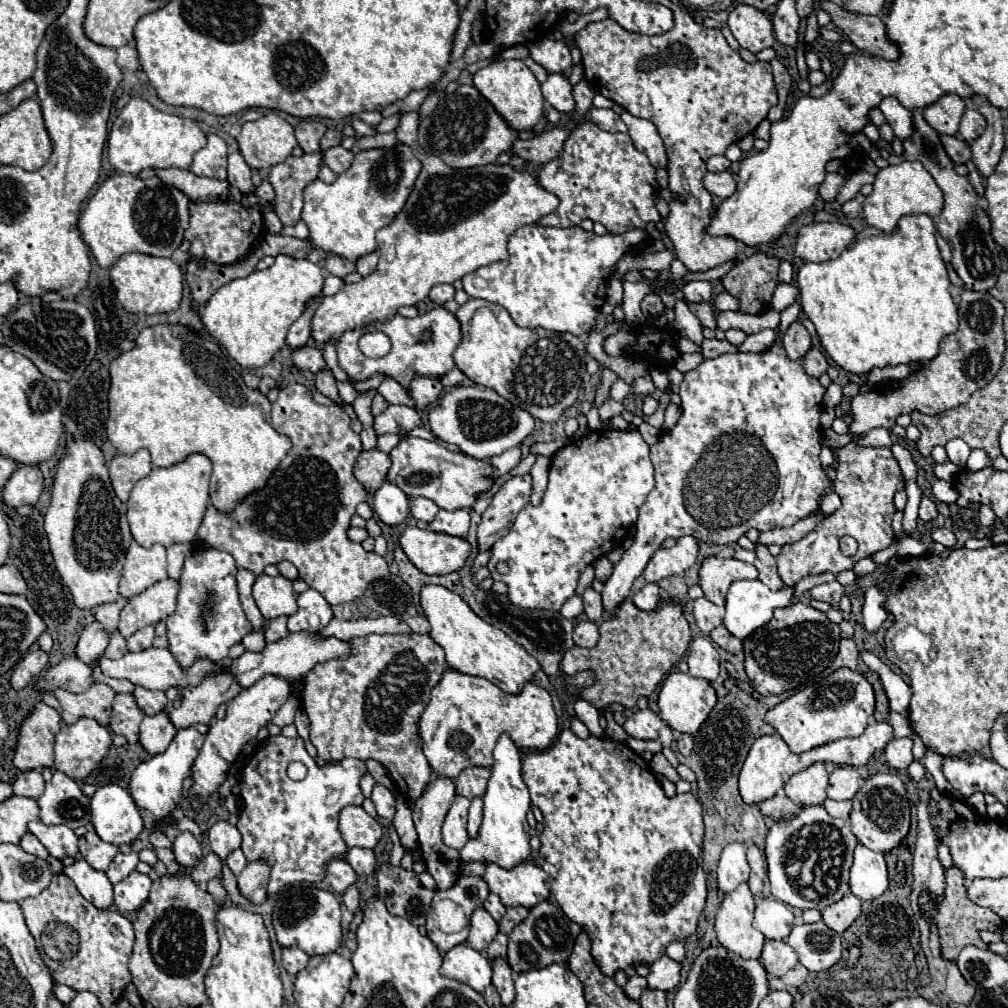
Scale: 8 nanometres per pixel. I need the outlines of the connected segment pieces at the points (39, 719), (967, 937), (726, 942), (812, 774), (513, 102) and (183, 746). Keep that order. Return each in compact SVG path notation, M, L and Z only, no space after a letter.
M39 702L25 718L19 730L13 764L19 770L37 770L53 766L53 744L61 730L61 716L55 708Z
M951 866L945 870L945 892L943 892L943 900L935 912L935 926L937 926L941 950L947 958L957 958L959 950L969 944L973 944L977 948L985 948L985 944L979 938L979 932L981 930L997 932L997 930L1003 930L1003 926L1005 926L1003 920L993 910L981 908L967 898L967 888L963 882L965 882L965 876L957 866Z
M743 882L739 888L723 896L721 908L715 920L717 940L727 952L739 954L741 958L759 958L765 936L753 928L753 910L755 900L749 892L749 886Z
M815 762L813 766L809 766L789 778L789 782L785 784L785 794L803 806L823 804L823 800L827 798L827 794L825 794L827 778L829 778L829 774L825 770L825 764Z
M499 60L489 64L483 70L477 70L473 74L475 88L491 102L491 106L497 110L497 114L515 130L525 132L533 130L543 114L543 96L541 86L533 72L521 62L521 60Z
M193 726L179 730L177 736L171 740L169 748L145 762L141 762L129 782L129 792L135 800L135 804L147 812L151 812L157 818L167 818L175 812L175 808L181 802L181 792L183 792L183 782L191 776L191 766L203 746L203 734L197 732Z

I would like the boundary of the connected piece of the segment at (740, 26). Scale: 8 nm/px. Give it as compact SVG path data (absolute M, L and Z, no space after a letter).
M747 4L735 6L729 12L727 26L737 38L737 42L741 44L741 48L747 48L753 54L773 46L775 42L771 20L753 6L747 6Z

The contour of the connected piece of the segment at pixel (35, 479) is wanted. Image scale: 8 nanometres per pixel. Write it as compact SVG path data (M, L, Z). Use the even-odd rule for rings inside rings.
M19 466L3 488L3 502L11 508L35 504L43 490L43 474L39 468Z

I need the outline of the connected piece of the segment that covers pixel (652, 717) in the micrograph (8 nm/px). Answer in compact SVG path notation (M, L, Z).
M649 708L637 710L623 724L623 728L627 730L627 734L631 738L637 738L637 740L657 740L659 738L659 730L663 726L665 726L665 722L655 712L651 712Z

